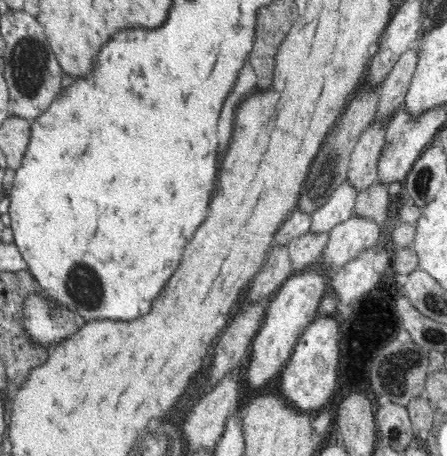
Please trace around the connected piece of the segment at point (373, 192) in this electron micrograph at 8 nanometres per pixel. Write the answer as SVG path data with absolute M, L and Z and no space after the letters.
M377 181L359 192L351 215L373 218L377 224L382 225L387 219L389 203L391 203L389 186Z

